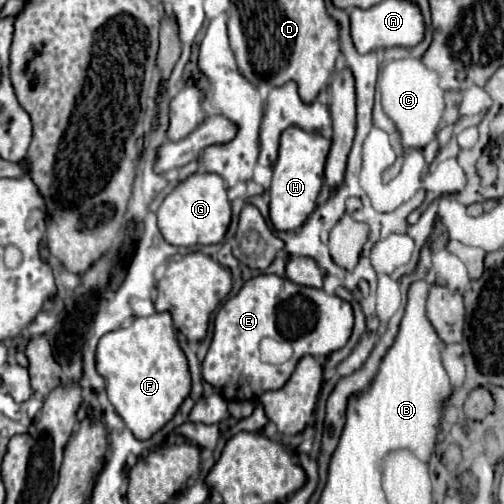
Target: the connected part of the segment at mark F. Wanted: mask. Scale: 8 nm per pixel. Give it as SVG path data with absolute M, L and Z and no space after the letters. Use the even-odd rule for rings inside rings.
M169 312L135 318L131 326L105 334L97 346L97 370L107 380L111 404L139 440L149 440L161 430L191 392L189 364L175 338Z

